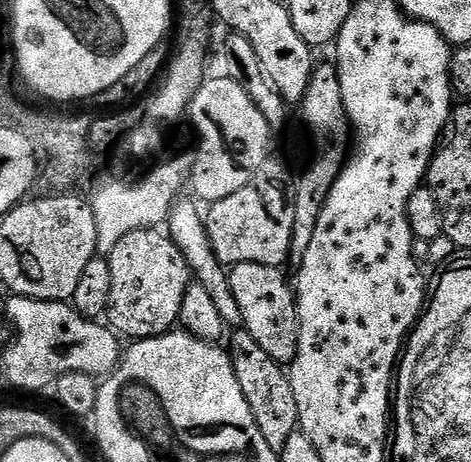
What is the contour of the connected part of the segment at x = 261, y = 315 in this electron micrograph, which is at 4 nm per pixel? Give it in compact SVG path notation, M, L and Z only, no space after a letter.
M238 264L228 270L230 292L242 308L242 326L259 346L266 351L270 360L290 364L298 352L298 312L296 311L296 292L290 278L279 266L266 264Z

